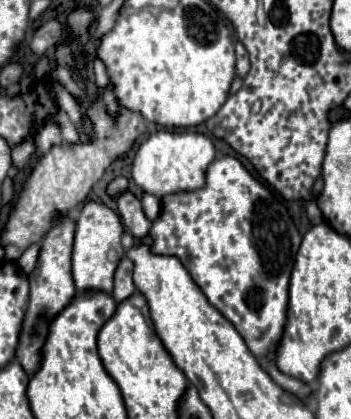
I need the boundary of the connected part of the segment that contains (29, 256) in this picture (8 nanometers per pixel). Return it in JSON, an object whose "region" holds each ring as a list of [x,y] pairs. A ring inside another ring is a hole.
{"region":[[[32,244],[32,246],[18,258],[16,264],[18,264],[18,268],[22,268],[22,274],[28,276],[28,274],[34,270],[34,264],[36,264],[36,258],[38,258],[38,250],[40,250],[40,248],[38,248],[36,244]]]}

